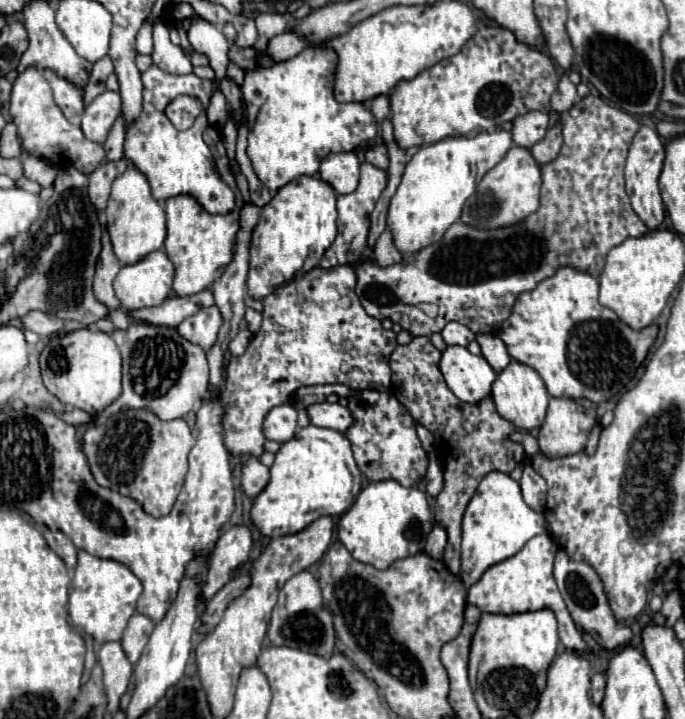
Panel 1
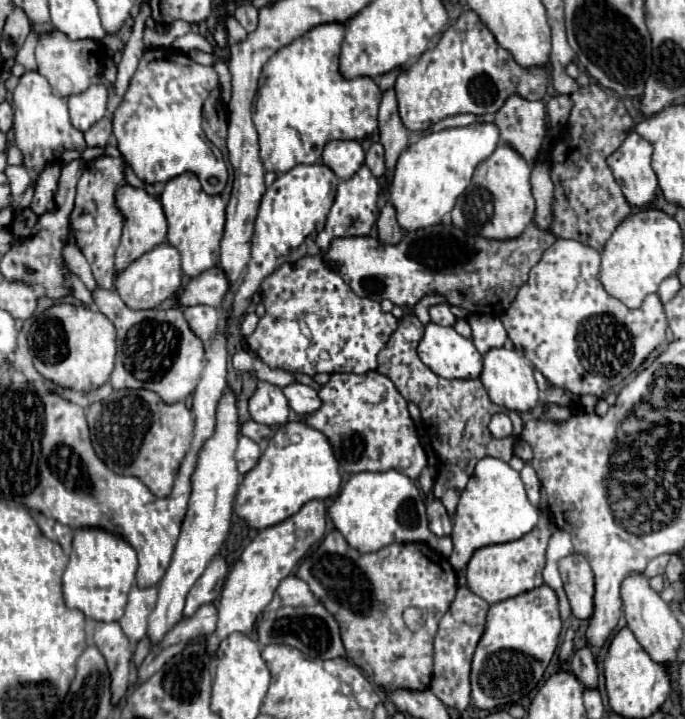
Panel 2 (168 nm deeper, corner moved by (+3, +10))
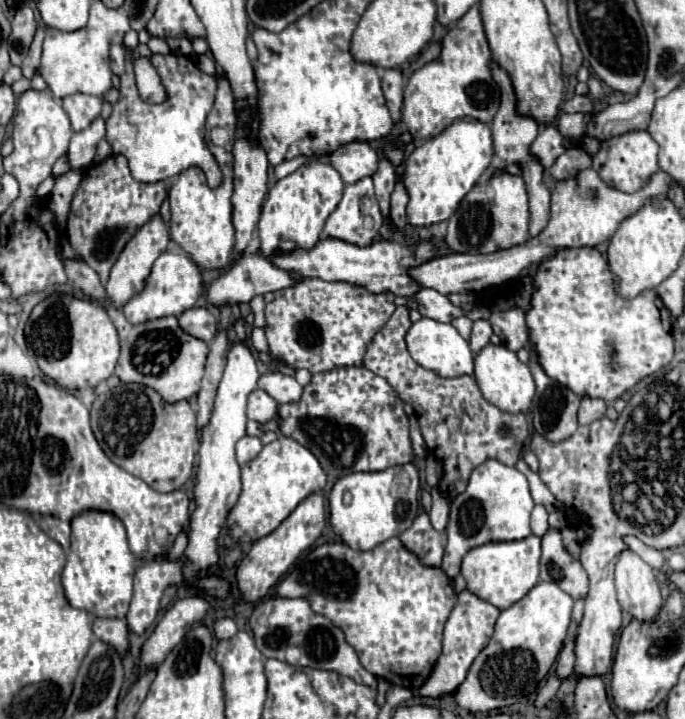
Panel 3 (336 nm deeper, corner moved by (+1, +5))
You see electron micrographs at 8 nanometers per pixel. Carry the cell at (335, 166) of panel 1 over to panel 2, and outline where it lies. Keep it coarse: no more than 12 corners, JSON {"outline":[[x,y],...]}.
{"outline":[[329,141],[323,163],[349,179],[365,161],[359,141]]}

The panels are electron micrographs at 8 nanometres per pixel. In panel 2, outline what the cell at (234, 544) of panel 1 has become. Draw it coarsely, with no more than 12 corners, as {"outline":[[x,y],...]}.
{"outline":[[221,555],[189,591],[183,617],[221,595],[227,563]]}

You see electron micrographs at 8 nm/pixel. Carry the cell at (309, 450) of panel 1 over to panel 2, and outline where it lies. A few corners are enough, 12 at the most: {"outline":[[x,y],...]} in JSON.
{"outline":[[285,423],[243,475],[235,513],[253,529],[337,495],[329,441]]}

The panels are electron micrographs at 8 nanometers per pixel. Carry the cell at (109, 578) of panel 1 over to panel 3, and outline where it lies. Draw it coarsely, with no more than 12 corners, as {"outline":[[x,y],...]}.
{"outline":[[115,514],[71,520],[73,608],[125,618],[135,558]]}

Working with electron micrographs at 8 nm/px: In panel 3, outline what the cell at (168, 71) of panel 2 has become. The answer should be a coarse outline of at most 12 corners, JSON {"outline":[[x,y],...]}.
{"outline":[[153,54],[167,100],[141,100],[135,72],[107,120],[137,182],[191,166],[217,188],[205,144],[215,76],[187,56]]}

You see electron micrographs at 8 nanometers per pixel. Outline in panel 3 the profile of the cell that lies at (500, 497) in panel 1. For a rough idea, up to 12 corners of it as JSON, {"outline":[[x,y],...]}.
{"outline":[[477,466],[451,502],[441,568],[487,542],[531,534],[527,478]]}

